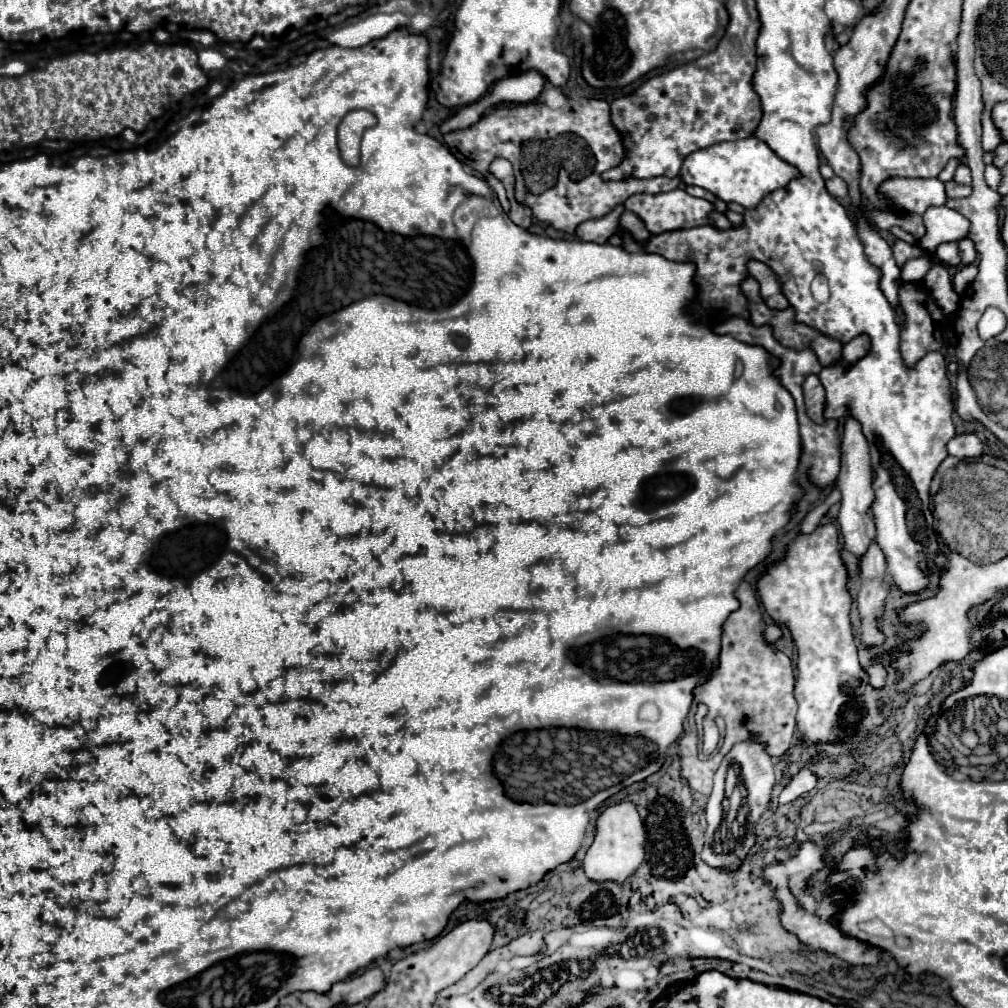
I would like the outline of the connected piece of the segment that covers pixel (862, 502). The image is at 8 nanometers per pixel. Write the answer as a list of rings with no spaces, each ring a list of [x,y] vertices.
[[[845,418],[845,430],[841,438],[841,472],[839,472],[839,490],[843,498],[841,498],[841,512],[837,520],[845,540],[845,548],[851,554],[855,554],[857,560],[867,552],[869,544],[875,540],[875,522],[869,512],[875,500],[871,480],[873,480],[873,468],[871,468],[867,438],[863,436],[861,424],[855,418]]]

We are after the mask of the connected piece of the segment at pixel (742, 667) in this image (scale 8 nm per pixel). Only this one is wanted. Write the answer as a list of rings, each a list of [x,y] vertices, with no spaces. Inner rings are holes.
[[[741,582],[741,586],[737,588],[737,598],[741,602],[741,608],[727,618],[723,630],[723,648],[719,658],[721,666],[711,674],[709,682],[697,688],[695,704],[709,704],[709,710],[713,714],[721,714],[725,718],[727,752],[733,744],[751,740],[759,742],[769,756],[783,758],[795,740],[797,700],[793,698],[793,662],[789,656],[765,642],[761,626],[763,616],[755,588],[747,582]]]

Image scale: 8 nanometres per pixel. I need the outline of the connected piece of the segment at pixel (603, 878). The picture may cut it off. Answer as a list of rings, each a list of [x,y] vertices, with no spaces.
[[[621,802],[605,808],[597,820],[597,836],[583,860],[583,870],[593,882],[617,882],[623,884],[645,860],[645,828],[637,814],[635,804]]]

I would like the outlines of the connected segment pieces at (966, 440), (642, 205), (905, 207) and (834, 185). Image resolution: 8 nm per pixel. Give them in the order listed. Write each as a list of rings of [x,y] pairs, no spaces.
[[[959,434],[949,442],[949,454],[957,458],[979,458],[983,454],[983,444],[975,434]]]
[[[671,190],[671,192],[661,192],[661,194],[633,194],[631,198],[625,200],[625,210],[633,212],[637,218],[641,218],[641,222],[645,224],[645,228],[651,234],[663,234],[663,232],[671,232],[671,230],[683,230],[683,228],[693,228],[693,226],[715,226],[713,220],[709,218],[709,214],[715,210],[715,206],[703,198],[695,198],[691,194],[687,194],[685,190]]]
[[[889,178],[881,192],[889,194],[897,210],[909,214],[921,214],[921,208],[929,206],[943,206],[947,198],[943,182],[937,178]]]
[[[833,176],[831,180],[825,180],[825,188],[827,188],[827,192],[829,192],[831,196],[837,196],[837,198],[843,198],[843,196],[847,194],[845,182],[843,182],[841,178],[837,178],[837,176]]]

